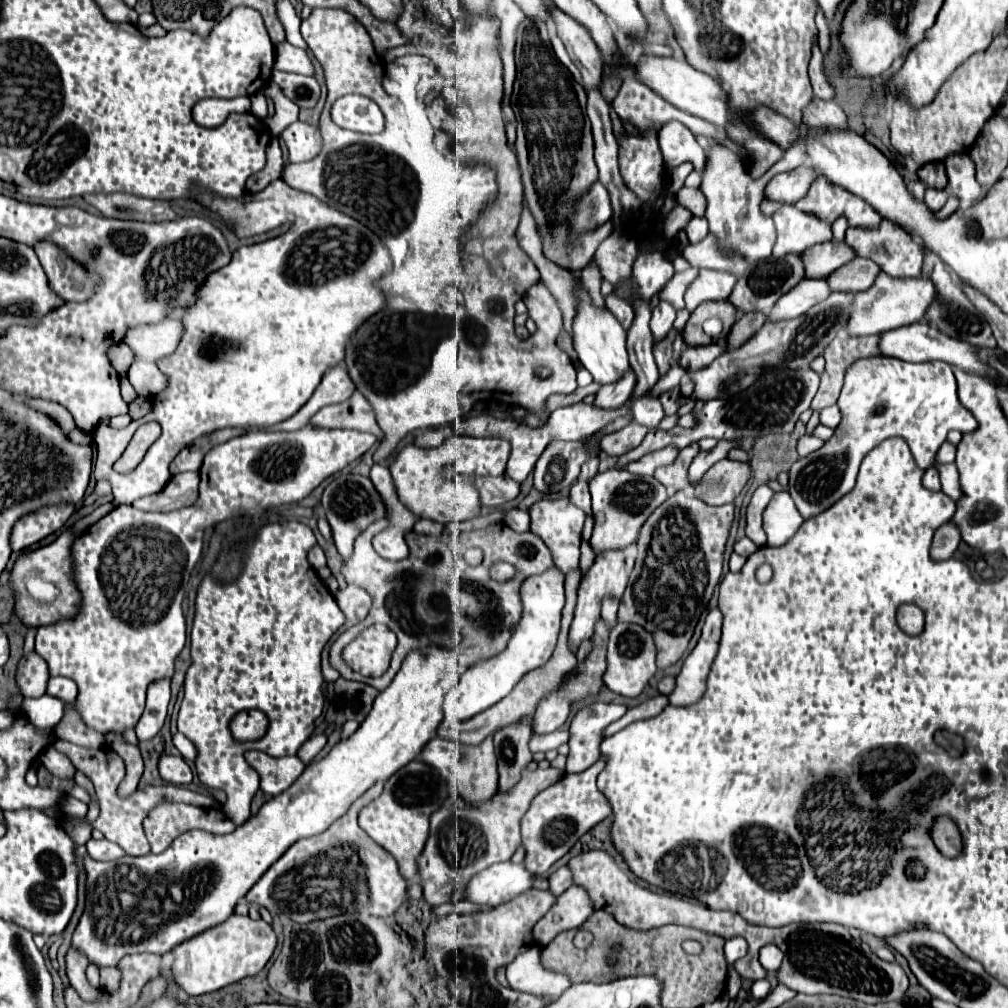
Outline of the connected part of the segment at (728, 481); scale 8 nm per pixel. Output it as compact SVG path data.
M721 460L697 482L695 496L709 506L723 506L733 502L751 478L751 468L745 462Z

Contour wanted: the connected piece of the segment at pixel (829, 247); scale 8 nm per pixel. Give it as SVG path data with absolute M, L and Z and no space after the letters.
M835 240L819 244L803 254L803 260L807 260L807 278L827 278L853 258L857 258L857 252L845 242Z

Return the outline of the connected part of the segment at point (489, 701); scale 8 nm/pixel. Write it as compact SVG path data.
M551 568L551 572L545 572L543 576L527 578L521 586L521 600L525 612L511 636L511 642L507 644L507 650L491 660L483 660L483 664L469 668L461 676L459 684L445 696L443 714L447 724L469 720L475 714L491 708L503 700L527 672L543 666L551 658L561 628L561 610L565 606L563 574L557 568Z

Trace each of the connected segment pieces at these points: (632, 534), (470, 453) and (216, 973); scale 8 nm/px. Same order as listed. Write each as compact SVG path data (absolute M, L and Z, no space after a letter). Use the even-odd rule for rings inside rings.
M615 468L603 474L595 474L589 480L589 492L593 498L595 516L595 528L589 544L595 554L603 554L607 550L625 550L631 546L653 510L667 500L667 490L653 476L637 476Z
M455 434L447 438L447 444L441 444L439 448L405 446L401 452L397 452L389 464L389 470L401 502L419 518L429 518L441 524L475 518L479 514L479 492L475 488L475 476L505 474L511 444L497 444L499 440L493 438L481 438L481 444L473 442L479 440Z
M233 914L227 918L227 922L219 924L219 928L211 928L211 932L203 932L203 936L195 936L195 940L179 944L179 948L173 950L175 962L171 970L177 984L187 994L207 994L235 984L247 976L255 976L269 962L275 948L277 936L265 920L251 920L249 916Z

